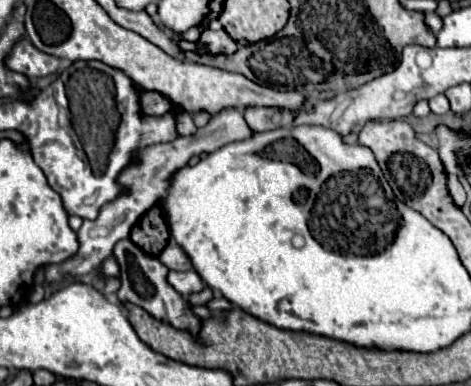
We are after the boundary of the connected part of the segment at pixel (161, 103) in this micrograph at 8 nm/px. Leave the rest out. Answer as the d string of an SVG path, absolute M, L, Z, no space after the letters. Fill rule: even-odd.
M139 88L139 108L141 116L165 116L169 112L175 112L175 106L167 96L143 88Z

